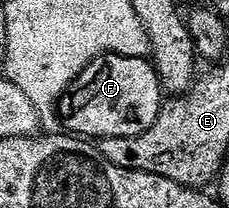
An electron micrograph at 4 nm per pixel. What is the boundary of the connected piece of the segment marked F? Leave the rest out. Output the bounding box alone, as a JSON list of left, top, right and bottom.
[58,54,162,140]

